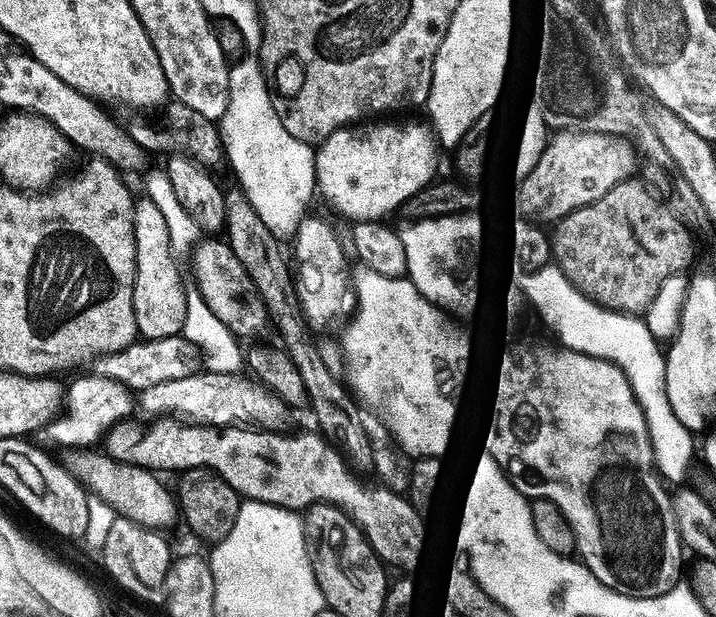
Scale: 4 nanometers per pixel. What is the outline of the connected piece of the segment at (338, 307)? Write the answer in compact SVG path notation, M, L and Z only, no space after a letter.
M313 214L305 215L300 221L294 237L296 260L300 265L294 268L294 296L300 305L305 324L316 328L320 334L336 334L348 324L357 309L350 271L344 262L344 248L336 241L336 232L324 220Z

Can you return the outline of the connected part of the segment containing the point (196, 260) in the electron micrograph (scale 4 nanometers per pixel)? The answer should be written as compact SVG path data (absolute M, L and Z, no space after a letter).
M201 239L192 249L190 259L192 272L196 275L194 288L200 292L215 317L225 323L235 337L252 336L259 328L269 327L268 311L264 309L264 301L256 291L256 283L253 282L252 275L242 266L242 262L238 262L227 239Z

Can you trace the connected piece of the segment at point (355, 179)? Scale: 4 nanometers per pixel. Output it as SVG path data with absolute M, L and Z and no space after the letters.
M360 122L357 123L355 126L349 126L347 128L339 128L338 130L334 130L334 134L330 134L328 137L326 137L325 140L320 141L318 147L315 149L316 154L316 182L319 188L319 191L322 193L324 191L324 196L326 199L329 200L330 203L333 204L334 207L337 208L338 211L348 214L351 218L351 221L357 221L357 220L380 220L381 217L383 217L383 213L385 210L390 210L394 207L396 207L398 204L400 206L407 205L408 201L412 199L412 196L414 194L418 194L420 191L423 190L425 186L428 184L431 184L434 179L434 173L432 173L432 162L434 160L434 152L432 150L432 144L434 145L434 140L431 135L426 136L416 124L380 124L384 122Z

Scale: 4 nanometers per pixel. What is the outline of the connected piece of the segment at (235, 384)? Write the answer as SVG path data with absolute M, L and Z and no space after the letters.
M198 370L186 378L174 378L158 382L139 393L138 404L152 415L152 418L183 418L193 424L213 426L261 426L271 427L272 420L284 416L286 404L277 393L269 391L255 379L243 380L243 375L228 375Z

